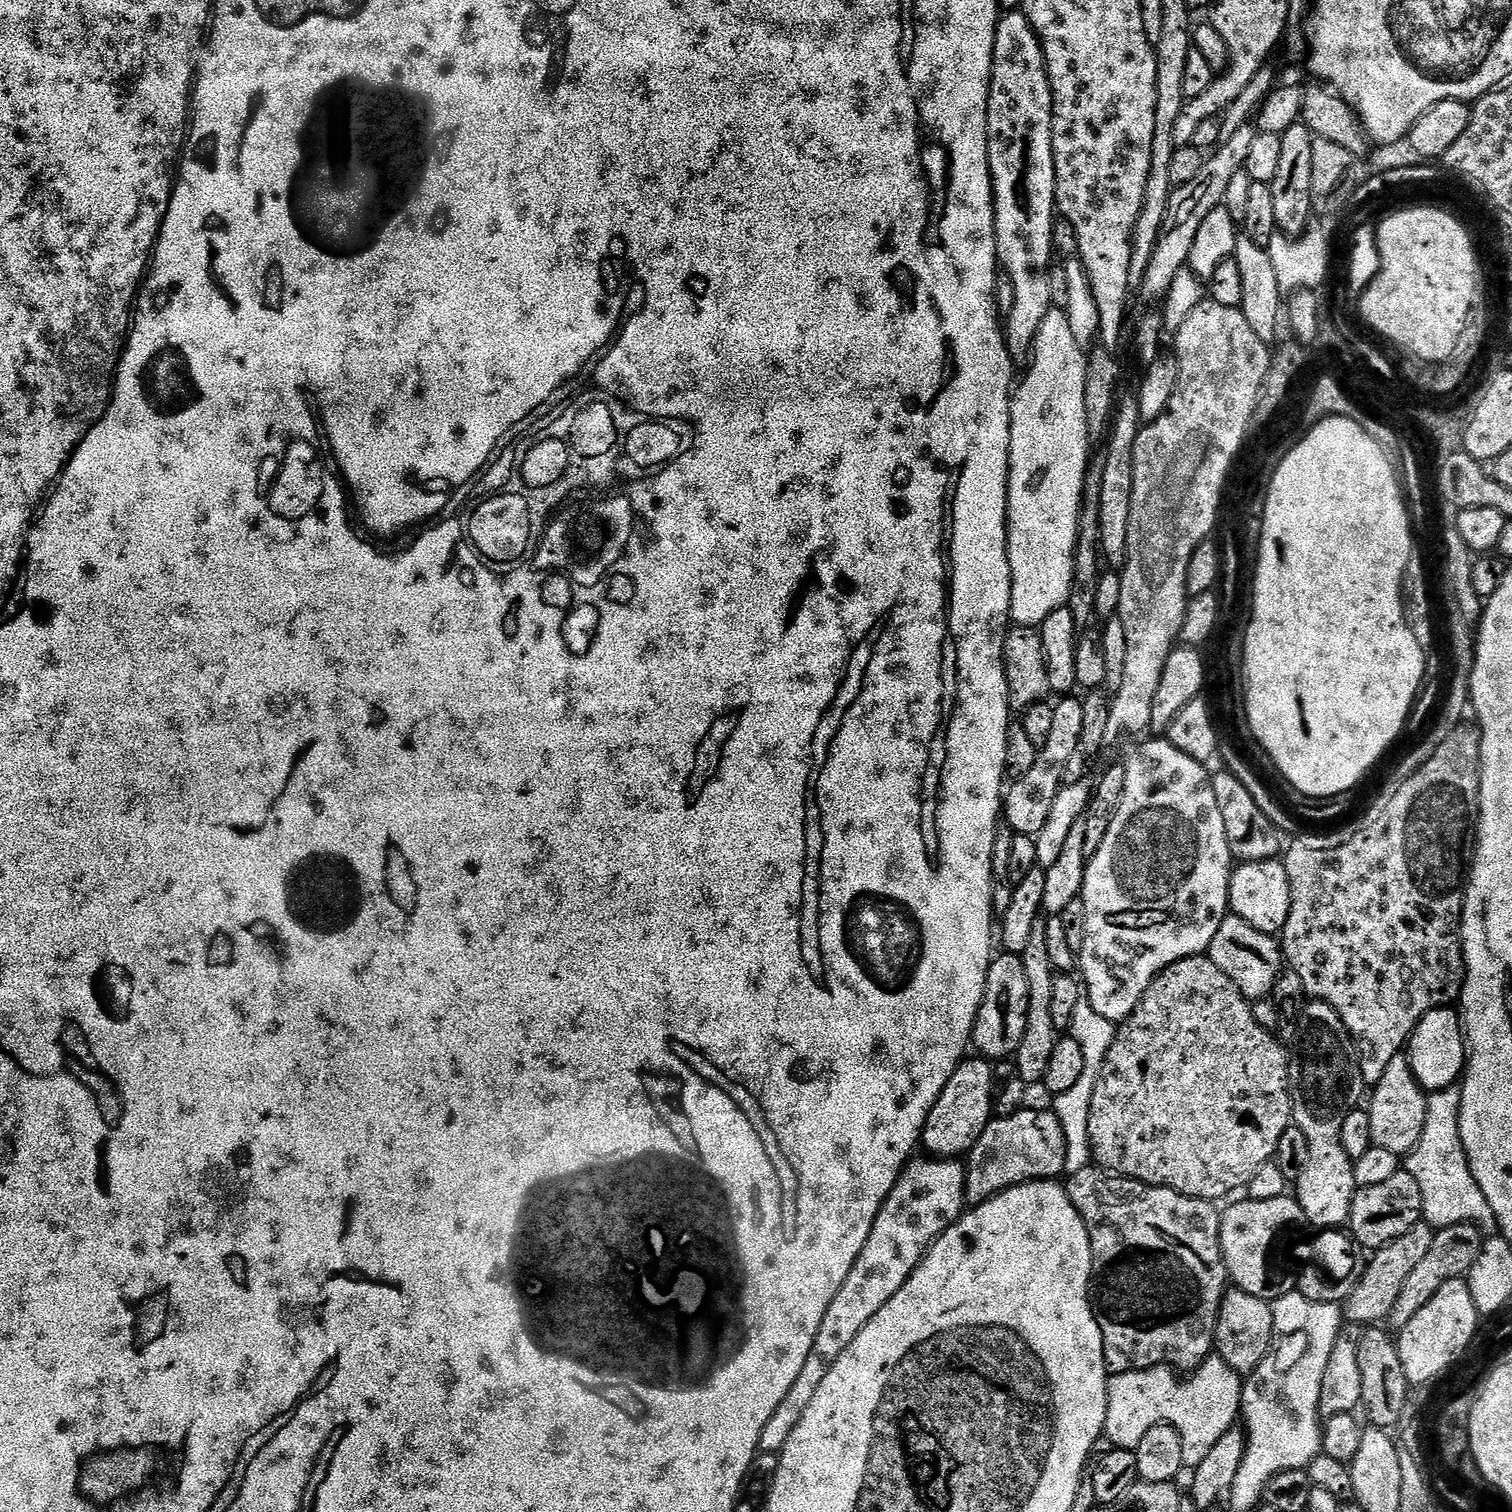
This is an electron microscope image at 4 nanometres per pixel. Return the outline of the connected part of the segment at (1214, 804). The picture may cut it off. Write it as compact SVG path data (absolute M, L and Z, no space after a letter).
M1167 738L1148 740L1129 760L1126 760L1126 790L1122 794L1122 802L1110 822L1110 830L1106 830L1106 838L1102 838L1102 846L1098 846L1098 854L1088 861L1084 869L1084 889L1080 892L1080 900L1086 910L1086 942L1078 949L1078 972L1082 977L1086 998L1102 1018L1113 1022L1123 1022L1132 1015L1132 1011L1140 1005L1153 980L1174 962L1185 960L1191 956L1207 953L1214 942L1214 934L1218 934L1218 926L1222 926L1224 917L1229 915L1228 891L1234 867L1234 857L1226 842L1226 826L1222 823L1222 810L1218 810L1218 798L1214 798L1212 776L1205 765L1199 764L1190 754L1182 754Z

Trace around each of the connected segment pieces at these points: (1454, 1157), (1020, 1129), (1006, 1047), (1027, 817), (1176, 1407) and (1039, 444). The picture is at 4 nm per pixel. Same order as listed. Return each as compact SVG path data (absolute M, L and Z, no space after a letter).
M1459 1087L1444 1088L1428 1096L1422 1138L1419 1146L1405 1157L1404 1163L1404 1170L1414 1177L1422 1191L1423 1221L1434 1230L1472 1223L1483 1235L1497 1233L1494 1212L1473 1178L1468 1156L1461 1144Z
M1020 1109L1012 1116L993 1117L982 1137L967 1153L965 1201L976 1207L1014 1185L1057 1179L1064 1172L1066 1152L1064 1130L1055 1111Z
M1004 952L997 955L988 968L984 1004L976 1015L976 1025L972 1027L970 1041L981 1057L992 1062L1015 1057L1026 1032L1027 1006L1030 998L1030 985L1027 981L1026 966L1017 953Z
M1060 698L1054 704L1054 723L1050 730L1050 738L1046 738L1044 744L1039 745L1036 761L1026 774L1015 777L1007 789L1002 800L1002 816L1008 821L1017 836L1031 836L1036 838L1053 809L1054 798L1058 797L1066 765L1074 754L1080 751L1080 739L1082 738L1082 706L1083 699Z
M1219 1354L1209 1356L1189 1375L1189 1380L1179 1380L1179 1375L1167 1366L1109 1375L1104 1436L1113 1449L1134 1450L1146 1430L1159 1424L1173 1424L1185 1438L1226 1434L1242 1416L1240 1399L1244 1384L1228 1380L1232 1375L1232 1367Z
M1051 308L1036 335L1028 377L1019 381L1012 398L1010 414L1010 466L1008 467L1008 561L1012 571L1010 620L1021 628L1036 628L1054 610L1065 607L1072 593L1076 539L1080 529L1080 509L1084 499L1084 477L1088 475L1088 449L1085 409L1088 359L1080 348L1065 309Z

